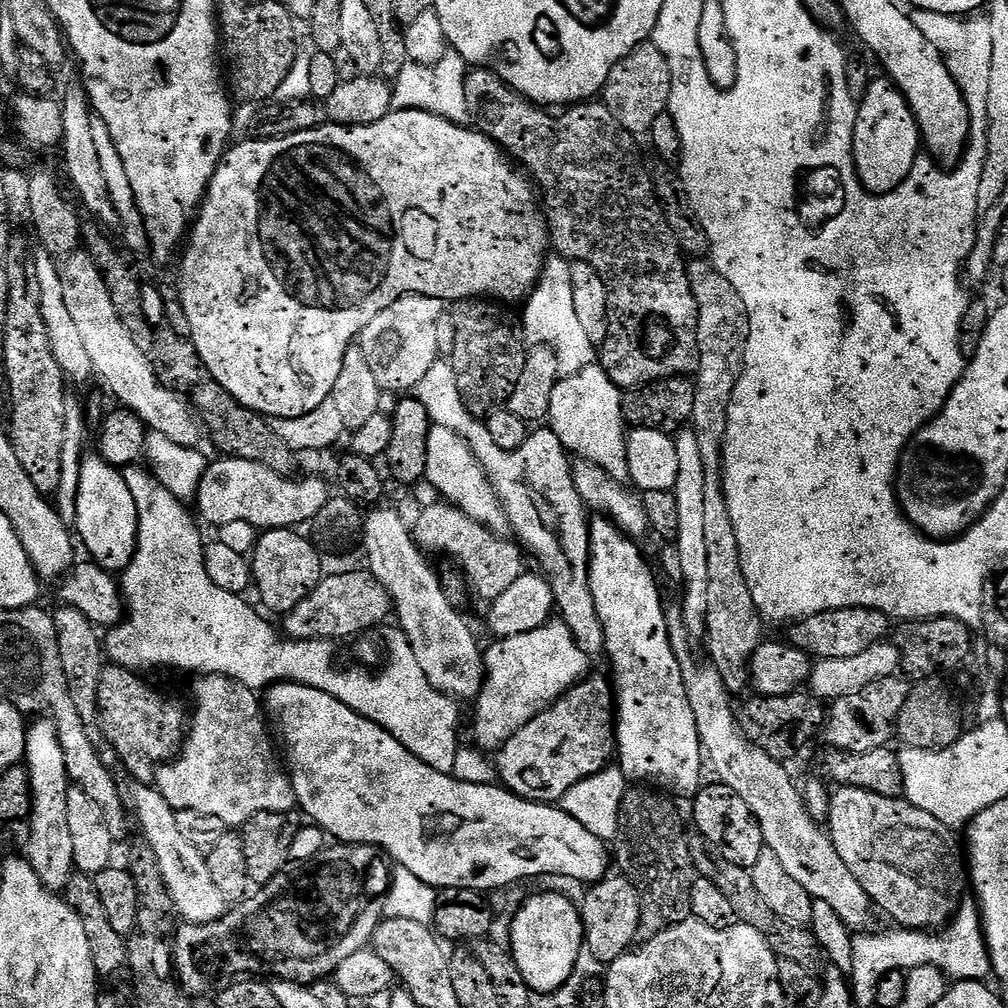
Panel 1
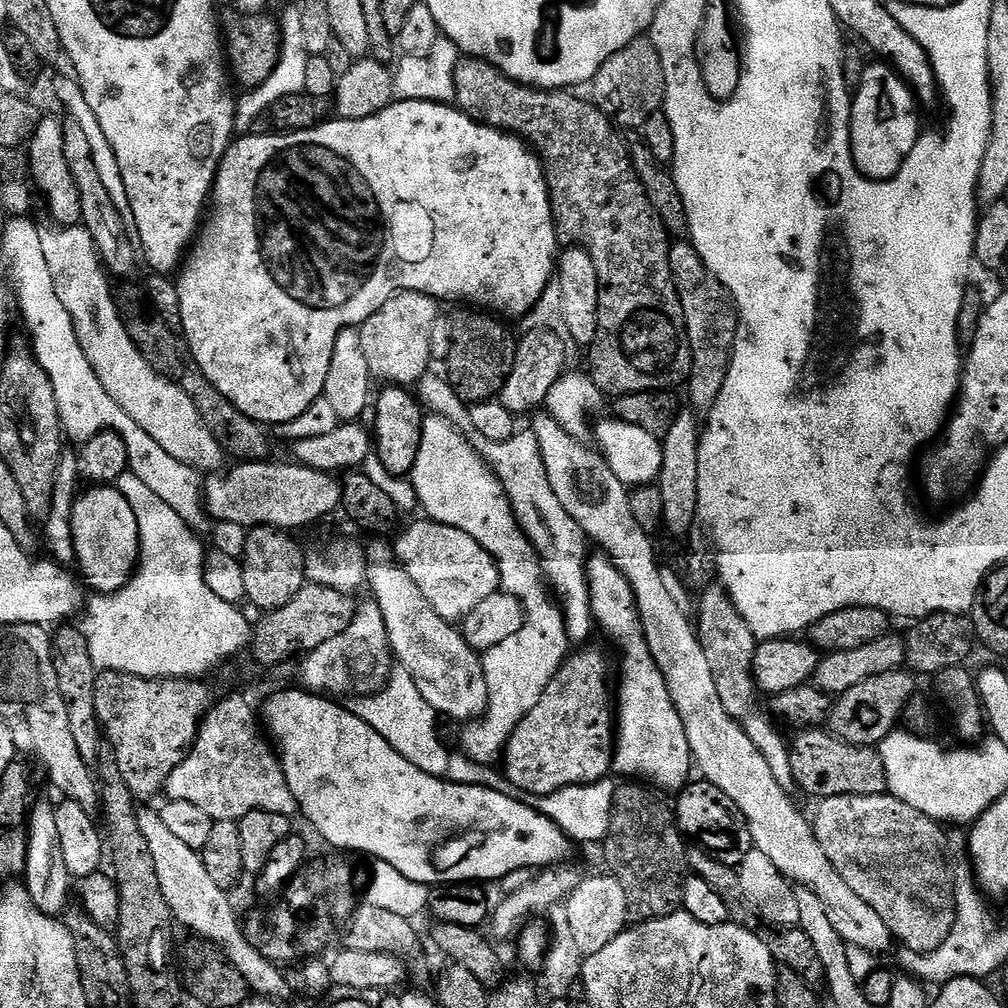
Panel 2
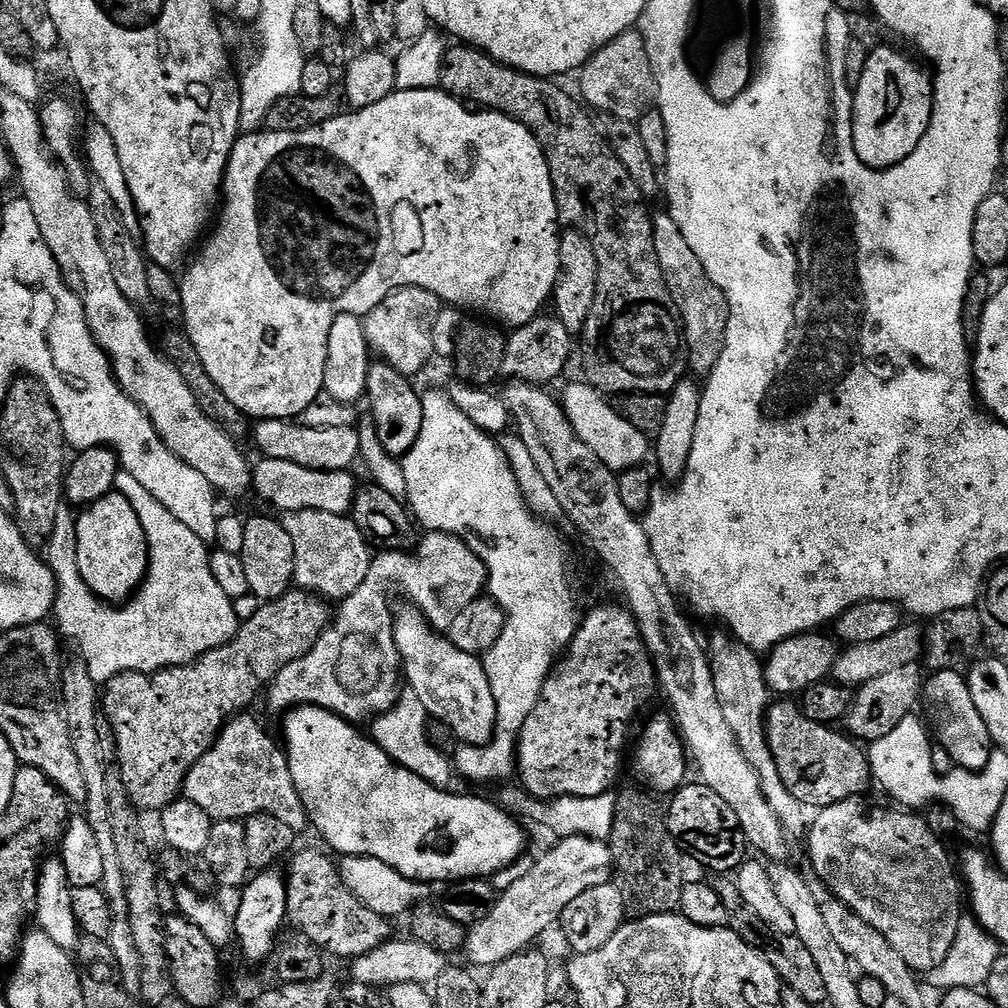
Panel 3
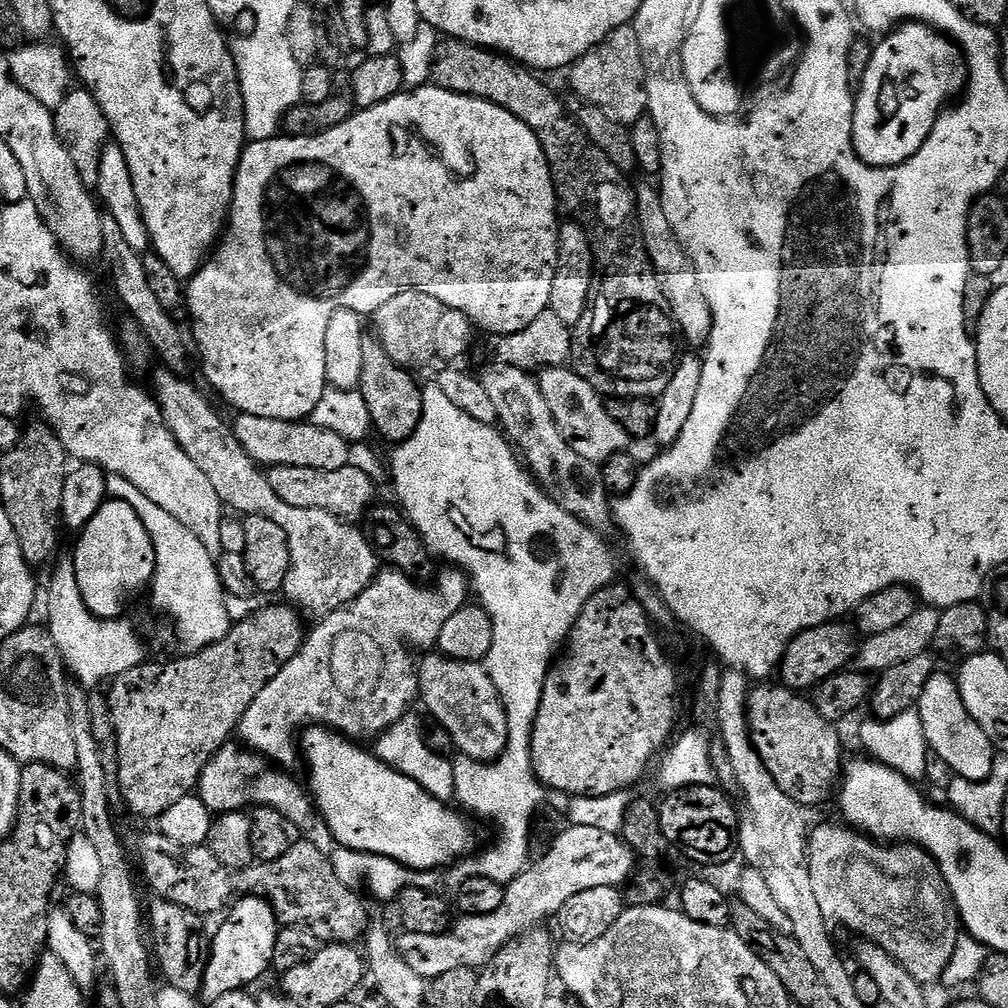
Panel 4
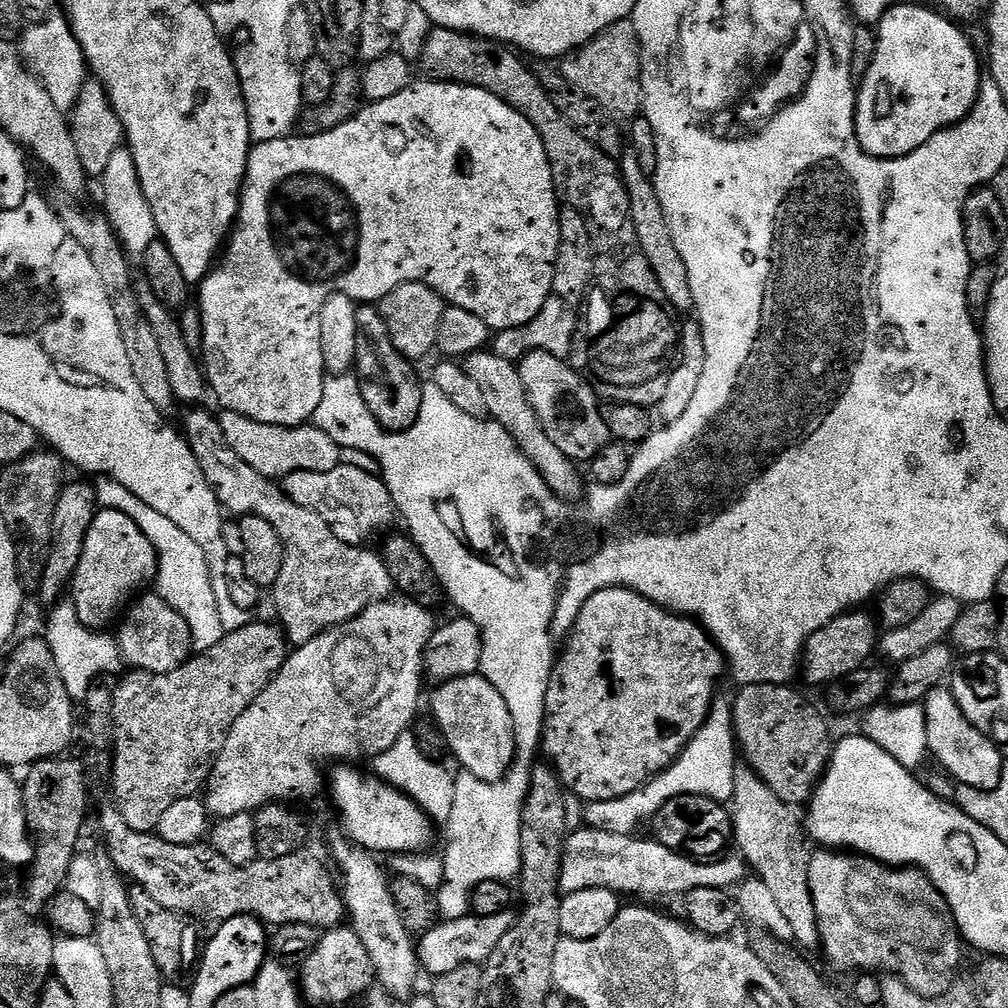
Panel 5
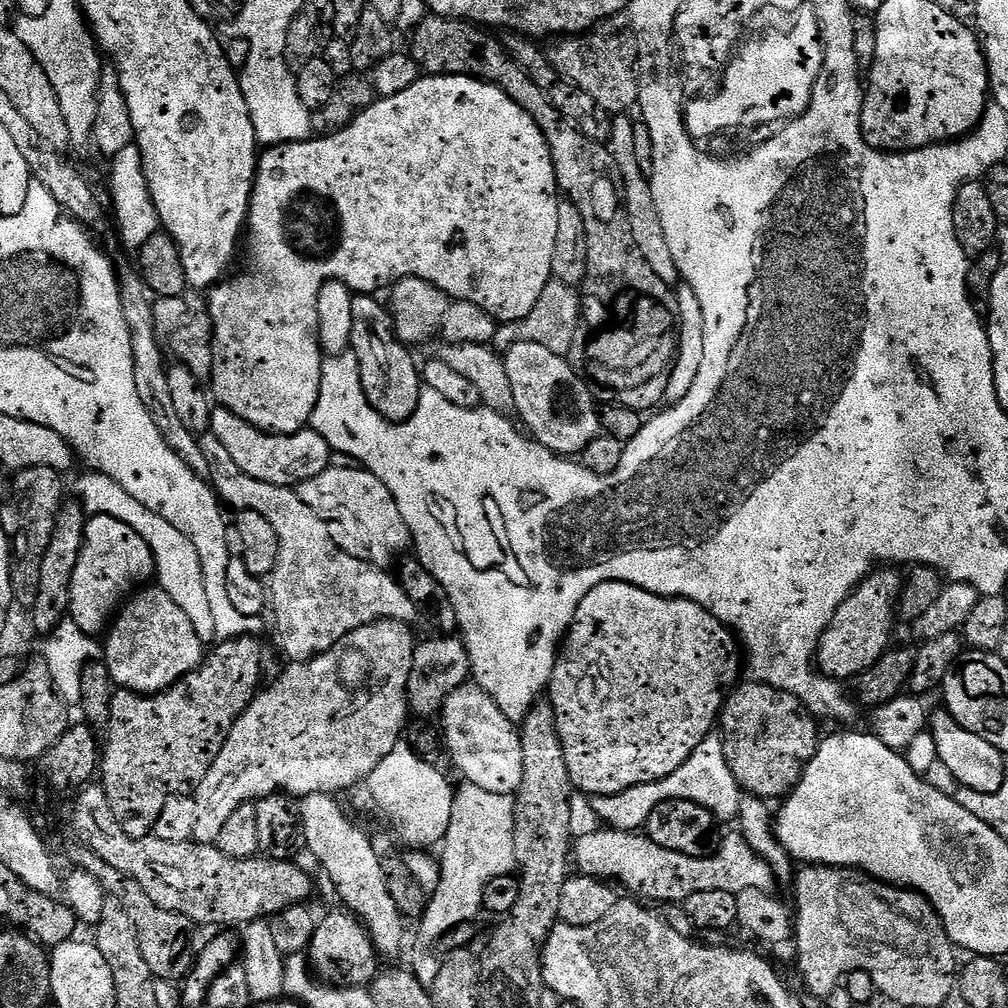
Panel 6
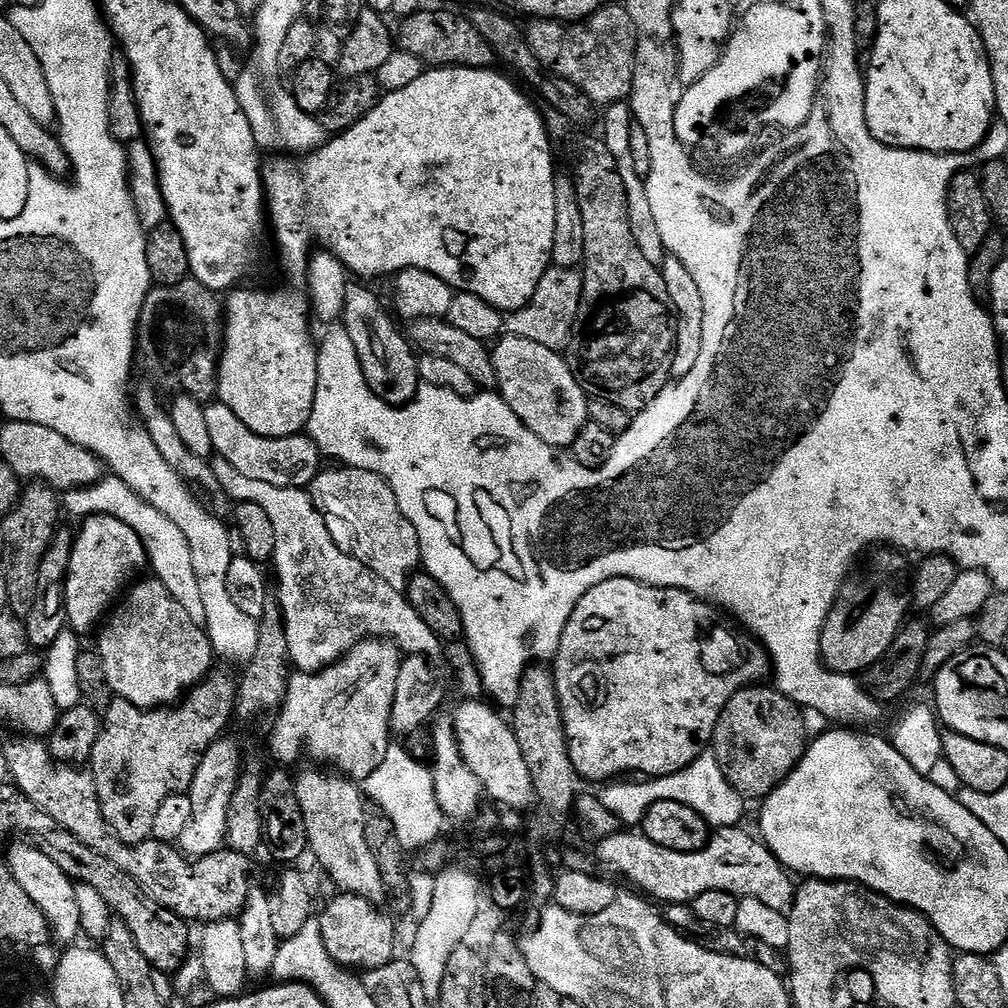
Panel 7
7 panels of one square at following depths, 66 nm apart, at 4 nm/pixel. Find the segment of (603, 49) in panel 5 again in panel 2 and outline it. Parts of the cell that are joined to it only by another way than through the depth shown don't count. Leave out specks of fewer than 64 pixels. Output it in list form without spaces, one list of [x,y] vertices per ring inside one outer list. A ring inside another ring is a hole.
[[[641,38],[630,42],[618,54],[614,54],[594,74],[590,82],[590,99],[603,110],[613,124],[624,128],[643,129],[644,123],[655,112],[661,111],[664,103],[664,75],[651,39]]]

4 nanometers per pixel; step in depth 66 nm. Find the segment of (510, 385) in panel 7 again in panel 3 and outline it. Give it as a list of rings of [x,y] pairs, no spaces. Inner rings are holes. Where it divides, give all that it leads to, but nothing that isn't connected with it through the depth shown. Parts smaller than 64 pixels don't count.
[[[587,382],[579,383],[566,385],[562,395],[564,413],[576,437],[586,442],[586,446],[598,454],[598,458],[611,472],[631,472],[633,468],[641,467],[645,463],[643,460],[650,456],[649,437],[630,426],[626,418],[619,416],[615,407],[609,401],[608,404],[604,401],[607,399],[598,389]]]

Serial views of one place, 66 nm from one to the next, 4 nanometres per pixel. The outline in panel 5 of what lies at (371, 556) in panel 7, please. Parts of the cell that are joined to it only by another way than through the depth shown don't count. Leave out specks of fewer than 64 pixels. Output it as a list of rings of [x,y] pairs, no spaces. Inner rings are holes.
[[[341,462],[334,470],[302,470],[290,474],[284,477],[282,487],[286,495],[298,502],[298,506],[314,509],[333,528],[345,533],[353,532],[356,536],[372,536],[390,527],[392,519],[398,516],[390,490],[384,485],[383,479],[373,472],[367,472],[356,464]]]

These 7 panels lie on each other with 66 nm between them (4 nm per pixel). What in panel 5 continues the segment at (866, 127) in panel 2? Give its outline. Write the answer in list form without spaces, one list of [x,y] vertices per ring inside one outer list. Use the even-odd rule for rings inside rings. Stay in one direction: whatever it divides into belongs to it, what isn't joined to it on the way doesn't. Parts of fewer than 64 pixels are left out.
[[[901,2],[878,22],[876,52],[856,93],[856,137],[862,150],[877,156],[879,160],[909,156],[918,150],[918,146],[930,142],[934,134],[966,118],[980,93],[982,60],[976,57],[975,46],[968,41],[959,23],[953,22],[943,11],[933,8]]]

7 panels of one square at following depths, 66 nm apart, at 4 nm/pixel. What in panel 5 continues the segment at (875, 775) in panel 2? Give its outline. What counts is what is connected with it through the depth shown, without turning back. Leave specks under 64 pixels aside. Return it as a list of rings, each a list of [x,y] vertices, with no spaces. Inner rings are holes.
[[[788,684],[743,685],[732,708],[735,740],[746,764],[782,802],[807,805],[832,759],[834,747],[819,710]]]

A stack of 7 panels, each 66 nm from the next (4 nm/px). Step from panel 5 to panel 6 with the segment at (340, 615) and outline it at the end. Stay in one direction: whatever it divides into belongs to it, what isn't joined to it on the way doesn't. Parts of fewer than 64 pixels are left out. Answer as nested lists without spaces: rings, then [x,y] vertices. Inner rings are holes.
[[[204,434],[199,441],[202,455],[210,466],[207,479],[217,497],[229,509],[262,514],[274,526],[274,534],[278,534],[278,562],[267,581],[266,592],[270,597],[270,612],[272,608],[276,619],[276,636],[289,661],[312,660],[330,650],[348,632],[381,618],[405,622],[417,619],[414,602],[406,598],[399,579],[359,555],[343,552],[332,537],[329,521],[310,510],[295,490],[250,478],[230,458],[226,446],[216,436]]]

